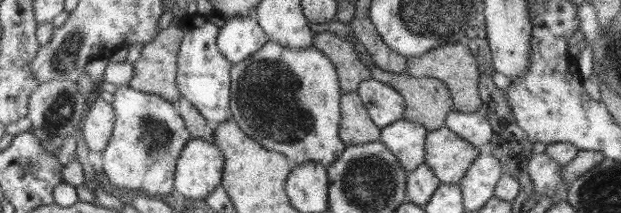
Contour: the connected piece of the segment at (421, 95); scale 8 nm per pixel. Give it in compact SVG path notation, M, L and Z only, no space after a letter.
M377 66L368 67L371 78L379 82L392 86L406 102L403 118L421 123L427 130L434 131L435 129L445 126L447 115L454 110L454 104L450 95L450 90L446 87L443 81L424 77L412 77L406 73L397 74L380 69Z

